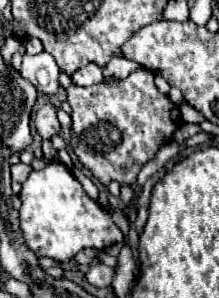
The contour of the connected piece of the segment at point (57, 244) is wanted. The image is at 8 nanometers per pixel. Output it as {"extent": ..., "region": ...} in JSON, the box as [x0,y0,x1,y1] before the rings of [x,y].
{"extent":[19,160,123,264],"region":[[[57,160],[47,162],[43,170],[33,170],[23,182],[19,198],[19,226],[25,244],[37,256],[47,256],[63,264],[83,248],[105,250],[123,242],[123,234],[111,220],[111,214],[103,210],[95,200],[91,200],[79,180]]]}

